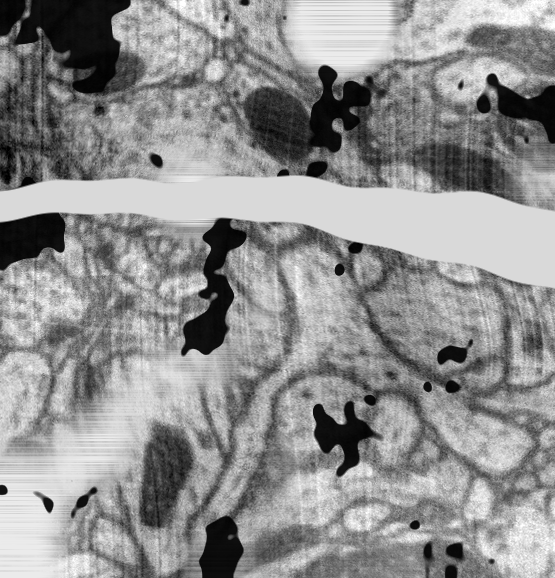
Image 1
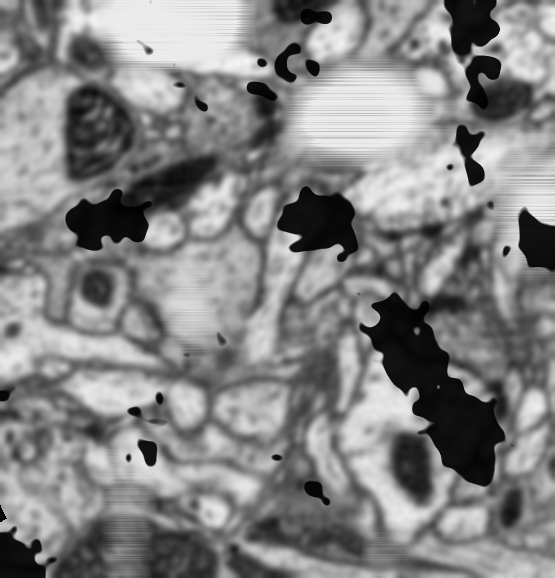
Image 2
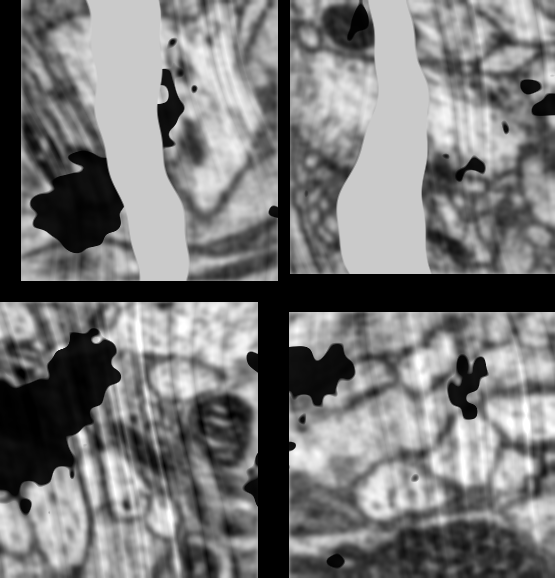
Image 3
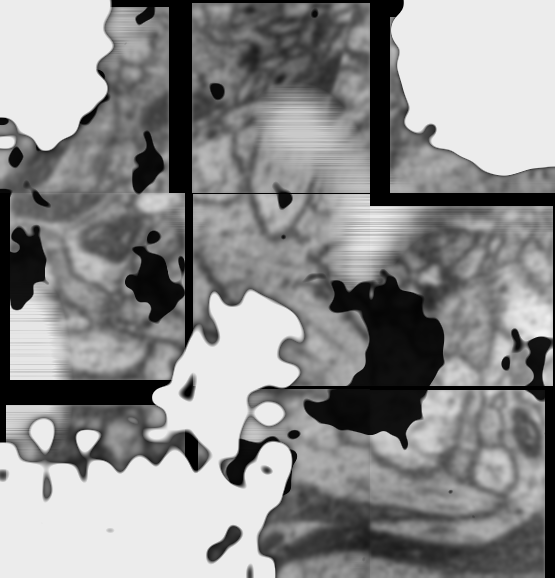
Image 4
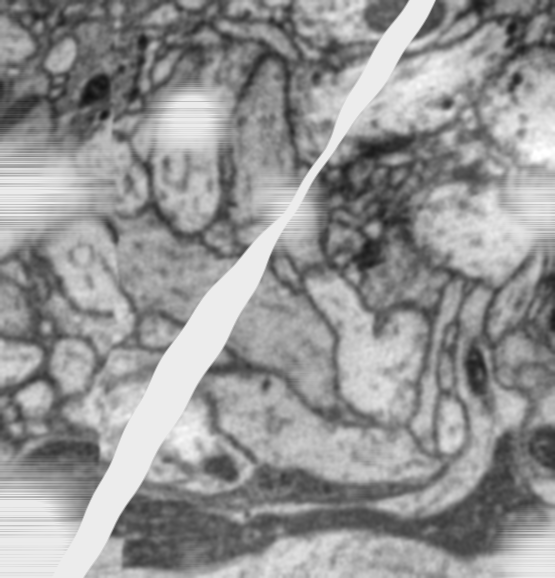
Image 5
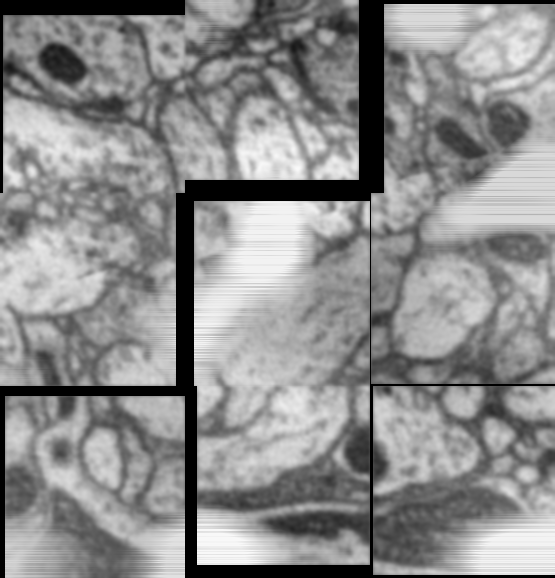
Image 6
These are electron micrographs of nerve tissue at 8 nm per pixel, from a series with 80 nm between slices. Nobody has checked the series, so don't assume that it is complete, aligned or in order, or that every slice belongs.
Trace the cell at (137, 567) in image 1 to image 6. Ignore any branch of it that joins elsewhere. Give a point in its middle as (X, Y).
(101, 454)

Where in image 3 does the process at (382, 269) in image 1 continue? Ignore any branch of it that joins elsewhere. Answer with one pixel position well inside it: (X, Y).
(90, 469)

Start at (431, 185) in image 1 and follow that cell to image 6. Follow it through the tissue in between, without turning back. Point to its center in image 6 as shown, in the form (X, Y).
(391, 197)

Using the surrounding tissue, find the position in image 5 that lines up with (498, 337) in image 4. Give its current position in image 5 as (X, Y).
(452, 271)

